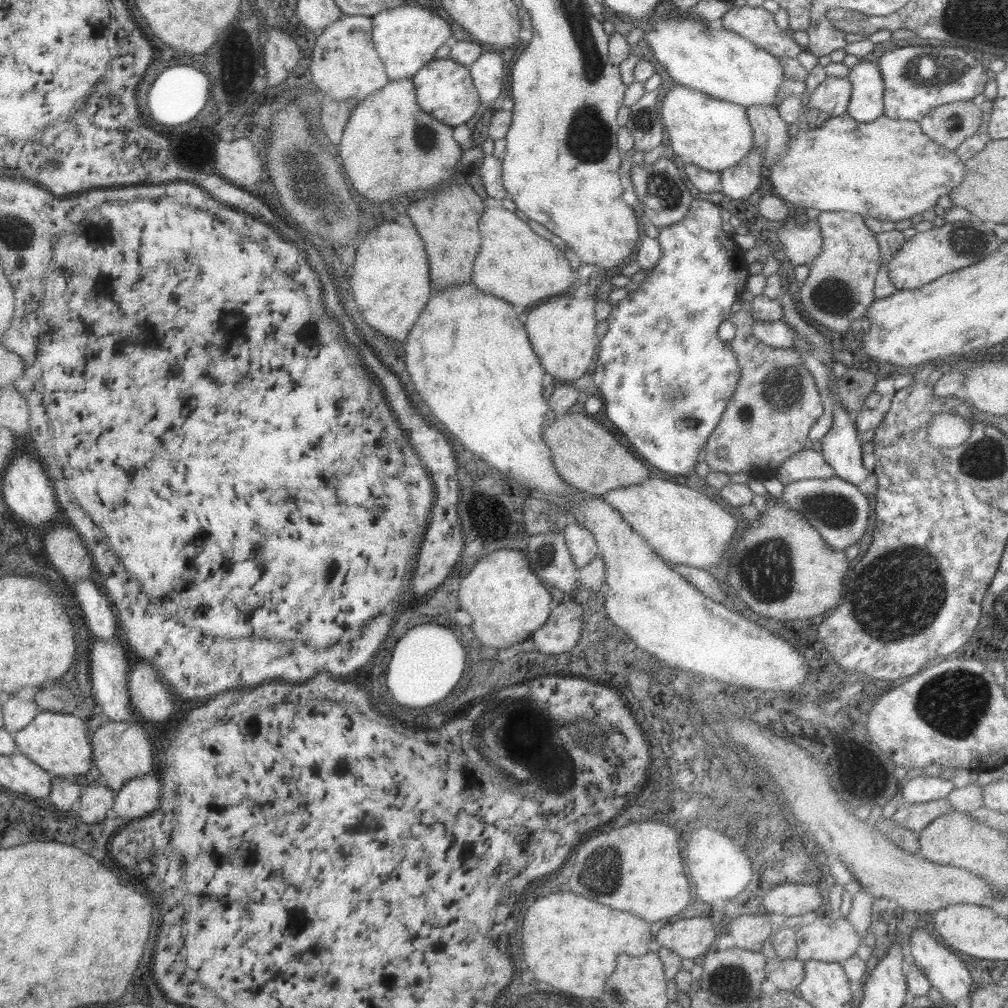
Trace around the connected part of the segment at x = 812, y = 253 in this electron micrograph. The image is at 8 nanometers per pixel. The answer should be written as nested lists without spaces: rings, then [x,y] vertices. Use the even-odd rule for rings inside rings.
[[[816,219],[803,224],[785,222],[778,230],[778,238],[784,246],[786,258],[795,266],[807,265],[814,257],[820,256],[824,243]]]

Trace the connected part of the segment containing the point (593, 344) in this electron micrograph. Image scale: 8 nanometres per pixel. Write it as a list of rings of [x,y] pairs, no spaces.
[[[571,293],[552,297],[532,308],[524,326],[530,344],[546,373],[551,374],[555,382],[579,382],[596,363],[599,339],[596,336],[596,316],[594,306],[598,299],[585,297],[577,299]]]

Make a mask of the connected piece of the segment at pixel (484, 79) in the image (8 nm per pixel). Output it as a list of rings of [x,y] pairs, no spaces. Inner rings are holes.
[[[484,49],[478,59],[469,66],[469,72],[480,102],[494,108],[494,100],[498,98],[502,88],[504,62],[500,54],[494,54],[490,50],[492,49]]]

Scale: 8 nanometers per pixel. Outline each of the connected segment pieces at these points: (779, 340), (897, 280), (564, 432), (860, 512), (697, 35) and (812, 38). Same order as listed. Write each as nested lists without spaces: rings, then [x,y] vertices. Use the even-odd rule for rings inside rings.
[[[783,318],[772,322],[754,320],[752,334],[762,344],[772,348],[793,349],[795,346],[796,333]]]
[[[974,216],[964,221],[945,223],[940,227],[934,226],[930,230],[917,232],[902,244],[886,264],[890,272],[888,273],[890,282],[897,290],[913,291],[922,285],[930,284],[946,273],[976,264],[986,256],[995,254],[1001,241],[992,232],[991,225],[983,223]]]
[[[564,413],[556,415],[554,421],[542,429],[542,438],[552,452],[552,464],[554,464],[554,470],[558,472],[558,476],[586,495],[601,497],[614,489],[640,484],[646,477],[652,475],[652,472],[642,464],[640,459],[637,459],[630,450],[622,445],[607,428],[587,414]]]
[[[840,477],[827,479],[804,479],[784,485],[782,495],[779,497],[787,506],[806,517],[810,524],[826,544],[836,551],[844,551],[854,543],[859,542],[868,523],[869,500],[854,484],[842,480]]]
[[[659,14],[651,20],[652,28],[644,32],[644,40],[670,78],[678,85],[694,89],[710,98],[730,101],[744,108],[768,105],[778,108],[780,83],[786,79],[778,57],[742,39],[728,30],[711,29],[705,21],[690,18],[670,18]]]
[[[813,2],[811,6],[811,21],[809,28],[805,31],[809,42],[803,48],[804,51],[814,56],[829,56],[830,52],[840,50],[847,46],[846,33],[837,30],[827,17],[828,10]]]

